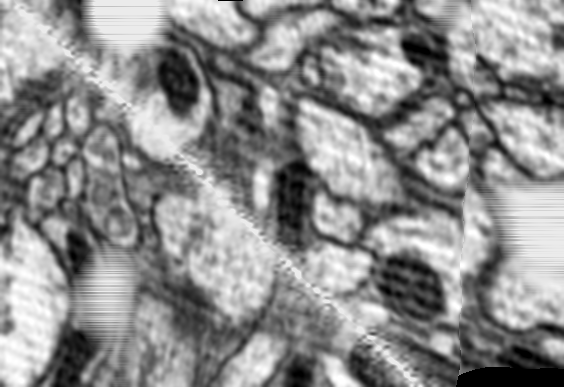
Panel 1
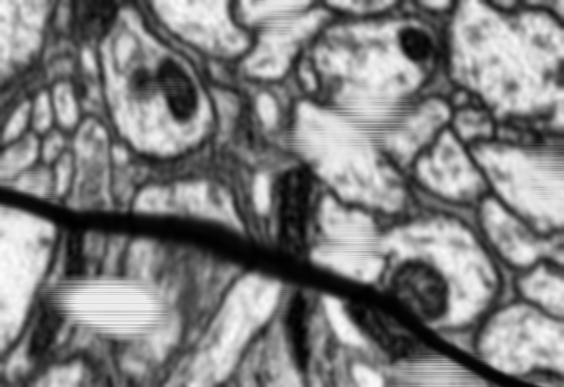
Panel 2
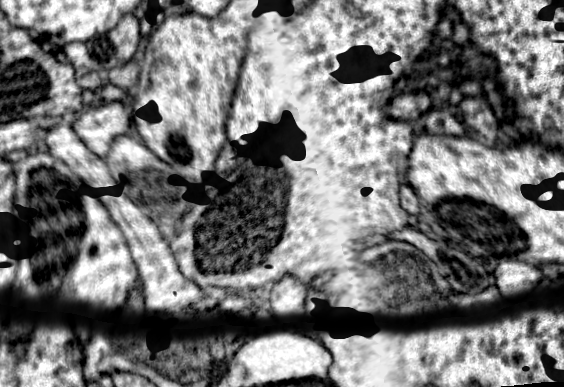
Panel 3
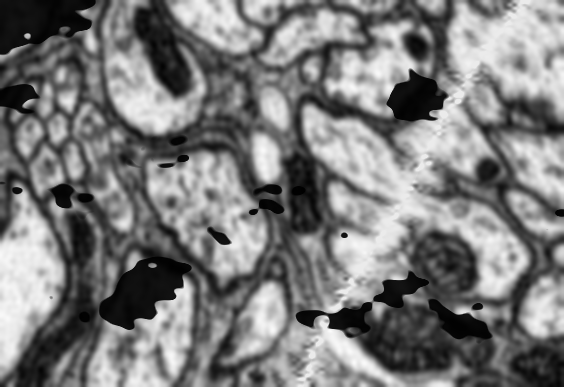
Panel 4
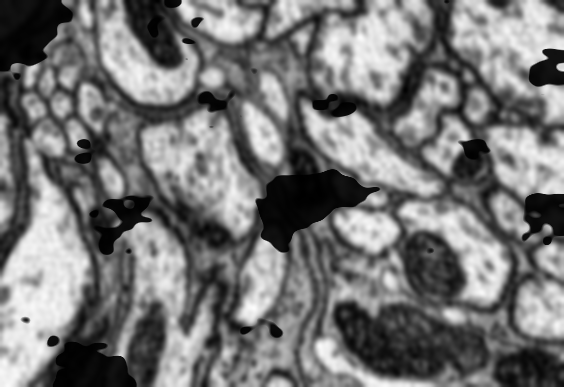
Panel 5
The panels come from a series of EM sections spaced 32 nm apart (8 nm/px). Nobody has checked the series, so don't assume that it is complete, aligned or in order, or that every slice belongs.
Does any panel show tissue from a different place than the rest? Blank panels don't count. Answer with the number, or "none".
3

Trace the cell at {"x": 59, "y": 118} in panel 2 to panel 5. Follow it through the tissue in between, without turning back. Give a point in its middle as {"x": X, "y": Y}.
{"x": 68, "y": 60}

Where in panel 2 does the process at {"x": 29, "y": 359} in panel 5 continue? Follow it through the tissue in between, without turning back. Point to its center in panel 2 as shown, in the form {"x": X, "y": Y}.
{"x": 10, "y": 250}

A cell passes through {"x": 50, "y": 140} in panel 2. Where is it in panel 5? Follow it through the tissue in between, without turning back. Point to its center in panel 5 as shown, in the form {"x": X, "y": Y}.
{"x": 61, "y": 107}

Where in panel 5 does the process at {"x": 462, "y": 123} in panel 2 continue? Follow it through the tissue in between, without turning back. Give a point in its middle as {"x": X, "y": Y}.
{"x": 480, "y": 108}

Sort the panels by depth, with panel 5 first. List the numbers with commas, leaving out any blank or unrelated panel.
5, 4, 1, 2

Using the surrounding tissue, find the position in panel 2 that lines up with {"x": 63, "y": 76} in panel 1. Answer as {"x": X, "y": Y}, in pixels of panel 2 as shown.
{"x": 45, "y": 58}

